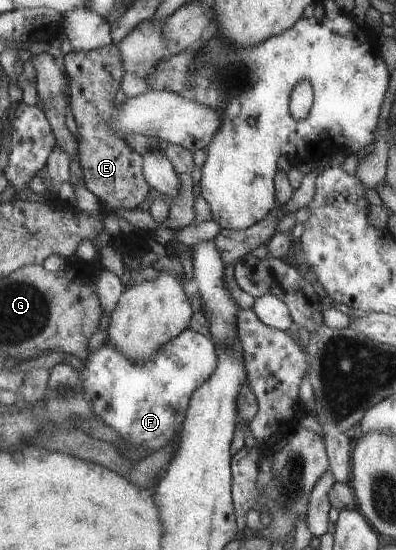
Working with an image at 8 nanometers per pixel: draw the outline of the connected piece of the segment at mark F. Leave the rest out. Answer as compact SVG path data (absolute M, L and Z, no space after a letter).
M188 327L180 335L163 343L151 360L143 364L133 364L118 348L113 348L104 341L99 349L86 357L84 369L79 371L79 379L83 382L96 419L101 419L132 445L144 445L152 452L179 435L192 393L207 381L218 363L215 348L210 337L204 337Z

